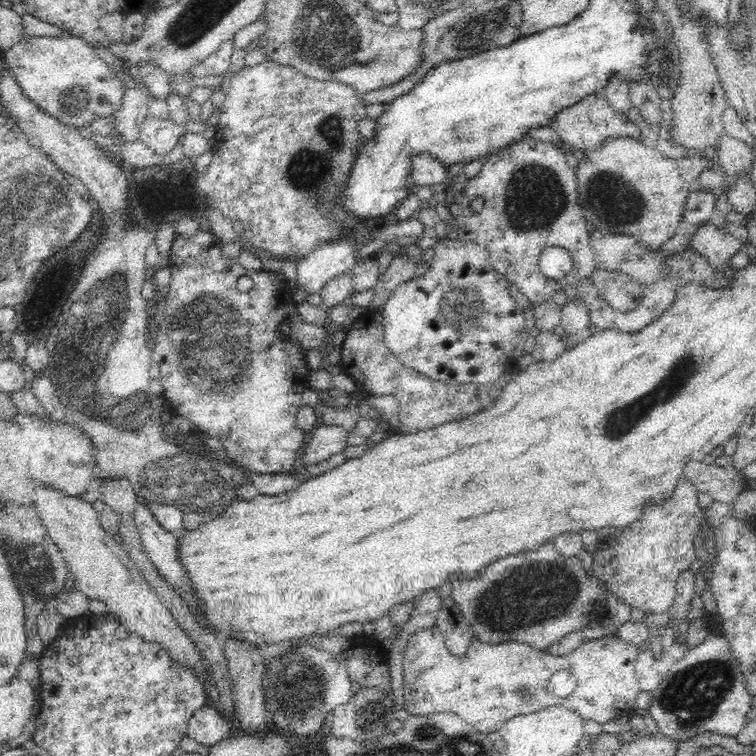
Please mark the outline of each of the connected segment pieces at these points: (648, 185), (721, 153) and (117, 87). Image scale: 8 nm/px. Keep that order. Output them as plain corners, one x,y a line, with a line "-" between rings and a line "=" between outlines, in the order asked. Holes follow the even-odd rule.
612,138
595,152
585,154
575,168
584,218
602,232
633,236
650,251
661,249
676,234
696,180
713,163
710,156
668,159
634,138
=
723,135
716,143
715,161
726,175
740,176
752,170
755,152
746,142
=
70,34
31,36
3,51
2,58
22,92
42,112
79,130
90,127
99,117
109,117
118,111
126,92
124,81
116,75
112,65
98,57
94,49
85,40
-
70,92
88,92
88,96
72,96

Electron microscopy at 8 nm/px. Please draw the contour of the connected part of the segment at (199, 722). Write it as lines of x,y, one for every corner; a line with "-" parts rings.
209,706
196,710
187,724
187,737
207,747
220,743
237,731
236,721

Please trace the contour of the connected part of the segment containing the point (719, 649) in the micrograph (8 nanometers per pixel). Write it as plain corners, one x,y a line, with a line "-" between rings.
711,632
704,642
686,651
684,658
664,671
647,708
657,723
658,734
684,742
702,732
734,737
741,732
749,721
746,714
752,710
752,696
746,689
740,662
728,646
724,636

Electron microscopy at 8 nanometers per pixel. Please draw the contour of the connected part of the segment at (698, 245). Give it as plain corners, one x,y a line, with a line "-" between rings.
698,224
697,230
690,234
688,240
687,248
704,256
715,271
728,266
731,257
739,250
747,249
731,233
713,224

